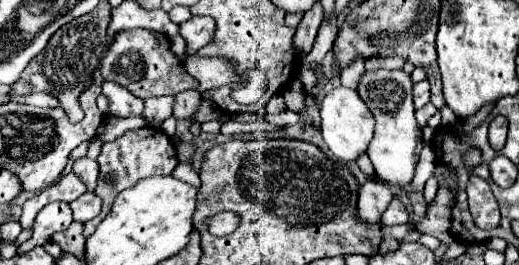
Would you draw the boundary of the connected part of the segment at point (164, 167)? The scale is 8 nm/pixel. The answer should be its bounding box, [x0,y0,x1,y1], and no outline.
[84,127,178,239]

